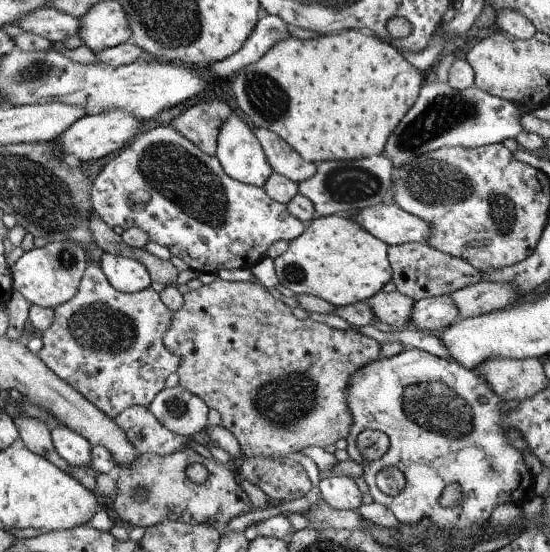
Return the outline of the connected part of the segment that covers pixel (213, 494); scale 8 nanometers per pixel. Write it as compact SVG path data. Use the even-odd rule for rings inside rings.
M190 447L164 456L137 454L130 467L115 471L114 476L116 494L112 498L113 509L120 522L128 522L132 527L145 528L170 519L189 525L210 525L221 533L231 518L248 512L251 506L247 496L238 486L240 477L232 465L212 462ZM192 462L199 462L206 468L207 478L204 483L192 484L185 477L184 470ZM139 487L148 491L148 496L135 499L133 493Z

